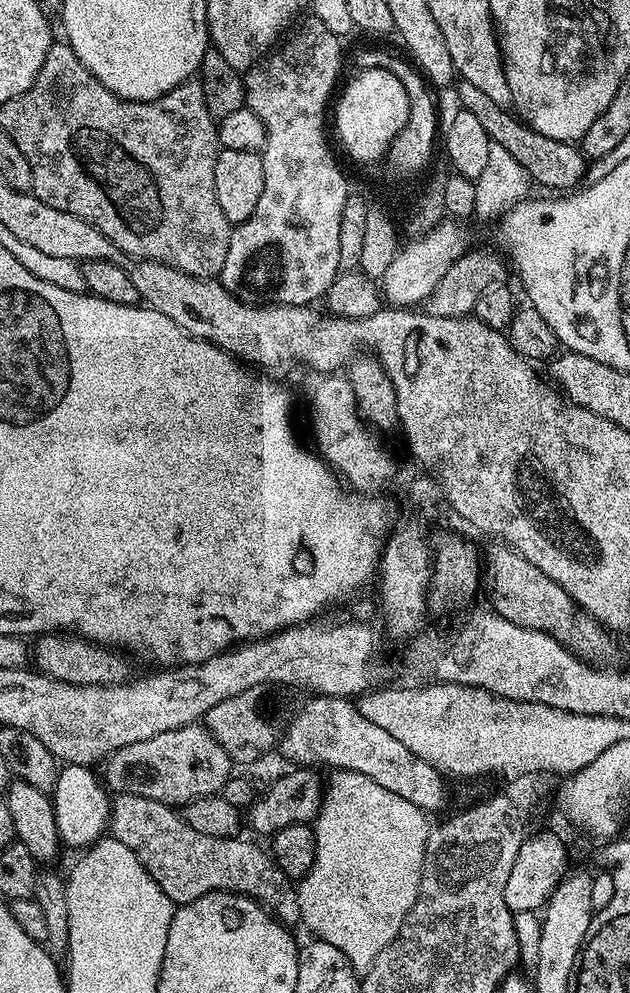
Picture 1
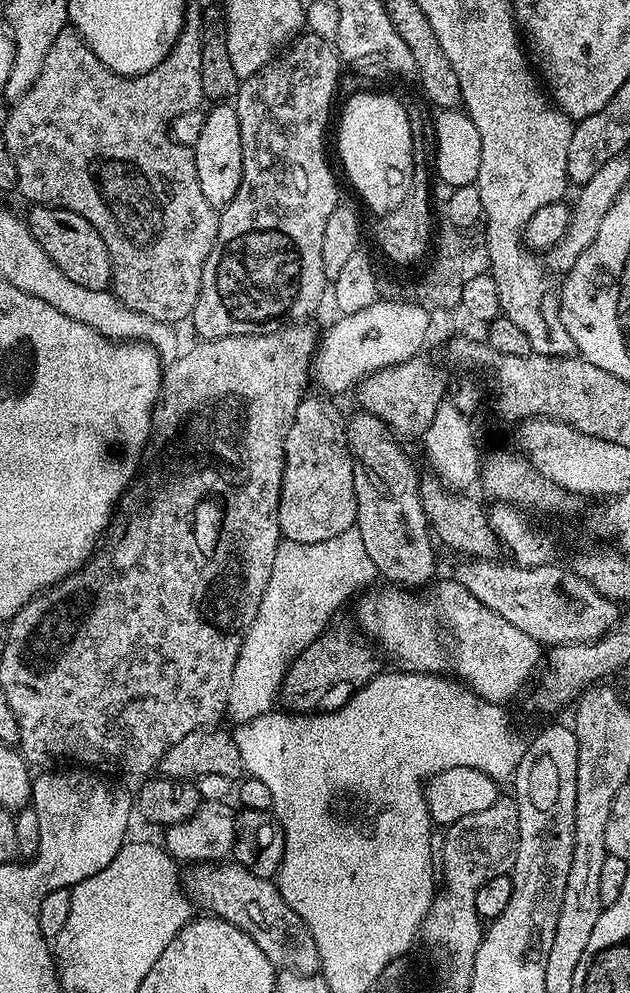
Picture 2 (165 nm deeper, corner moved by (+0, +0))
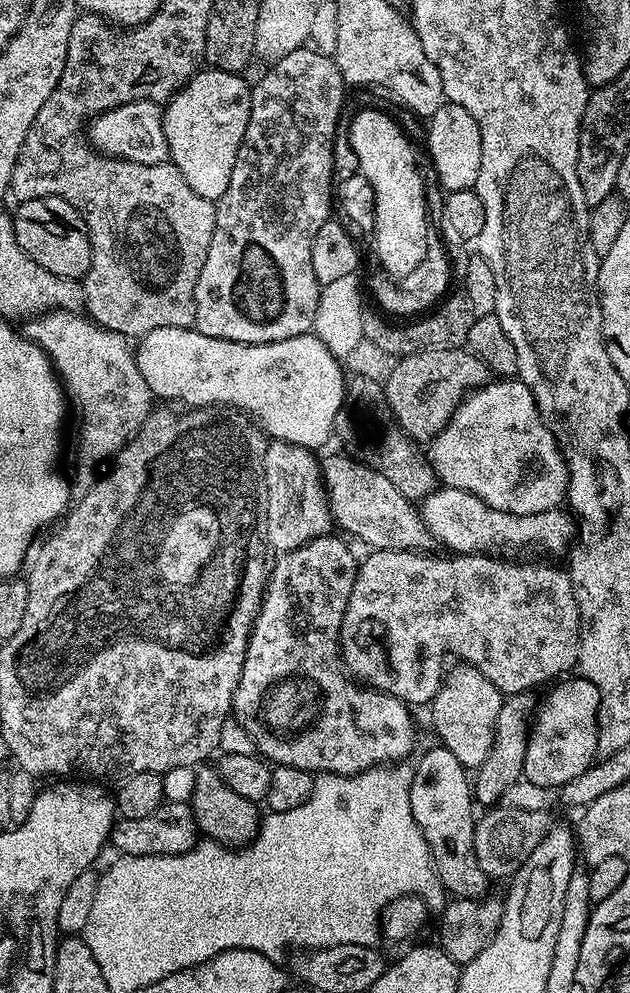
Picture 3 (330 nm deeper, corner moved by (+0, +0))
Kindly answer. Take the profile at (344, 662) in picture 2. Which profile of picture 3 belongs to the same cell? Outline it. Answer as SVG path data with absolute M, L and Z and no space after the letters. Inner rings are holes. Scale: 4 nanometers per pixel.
M377 548L367 553L369 556L359 561L354 578L354 590L350 590L350 602L346 602L346 614L342 618L340 631L340 659L349 677L366 682L367 687L377 692L385 692L397 696L409 706L415 704L431 705L438 694L440 684L449 667L448 655L457 656L457 661L469 664L478 669L498 690L505 694L515 694L535 689L534 686L544 684L547 680L555 681L577 667L580 659L580 611L574 598L574 586L570 582L567 571L563 567L555 568L552 564L527 564L524 558L501 558L496 554L443 554L444 556L428 556L427 551L417 550L403 552L393 548Z

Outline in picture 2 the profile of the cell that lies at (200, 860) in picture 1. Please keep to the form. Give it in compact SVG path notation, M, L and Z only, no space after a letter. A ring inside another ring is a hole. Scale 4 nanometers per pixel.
M235 862L198 864L187 869L182 883L193 905L204 907L205 913L238 926L238 930L254 938L254 946L266 954L272 967L281 972L317 975L322 965L318 946L302 918L282 898L272 880L258 878Z

